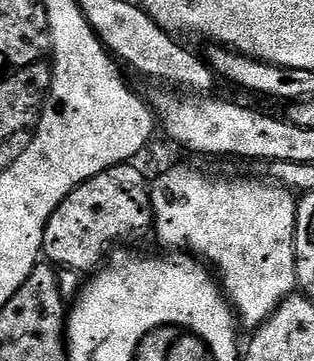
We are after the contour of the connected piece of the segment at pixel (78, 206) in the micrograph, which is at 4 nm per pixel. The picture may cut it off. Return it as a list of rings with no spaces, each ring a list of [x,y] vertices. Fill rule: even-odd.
[[[137,164],[112,166],[99,172],[91,180],[79,184],[79,188],[70,192],[63,204],[59,204],[55,212],[51,212],[51,220],[47,220],[47,228],[43,232],[42,255],[57,268],[66,266],[69,270],[96,271],[110,257],[114,249],[112,246],[117,241],[133,242],[136,238],[143,237],[148,230],[150,233],[154,229],[153,206],[149,202],[150,189],[150,183],[147,178],[145,182],[145,174]]]

